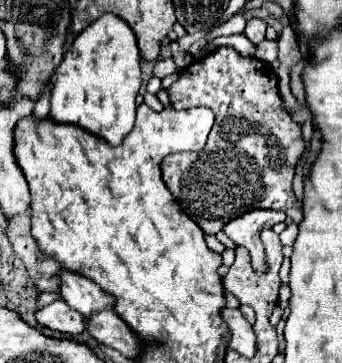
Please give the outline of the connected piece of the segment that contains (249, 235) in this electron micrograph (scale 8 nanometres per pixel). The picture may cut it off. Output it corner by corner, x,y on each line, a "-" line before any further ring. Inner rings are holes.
255,209
249,211
233,221
229,221
223,231
229,239
233,239
235,245
243,245
249,249
251,253
251,261
257,269
265,269
263,267
263,245
261,245
261,231
273,227
275,223
285,221
287,215
279,213
279,211
271,211
271,209

